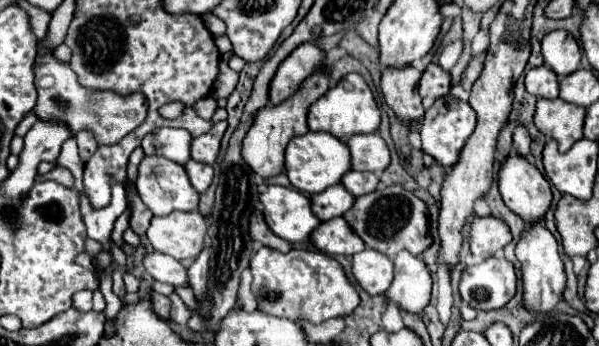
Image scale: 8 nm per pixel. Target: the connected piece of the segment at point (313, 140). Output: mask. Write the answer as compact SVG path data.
M307 132L303 136L295 136L285 150L285 174L287 174L289 182L305 194L317 194L333 184L339 184L341 176L347 170L349 170L347 144L331 134L325 134L325 132L321 132L321 134Z

